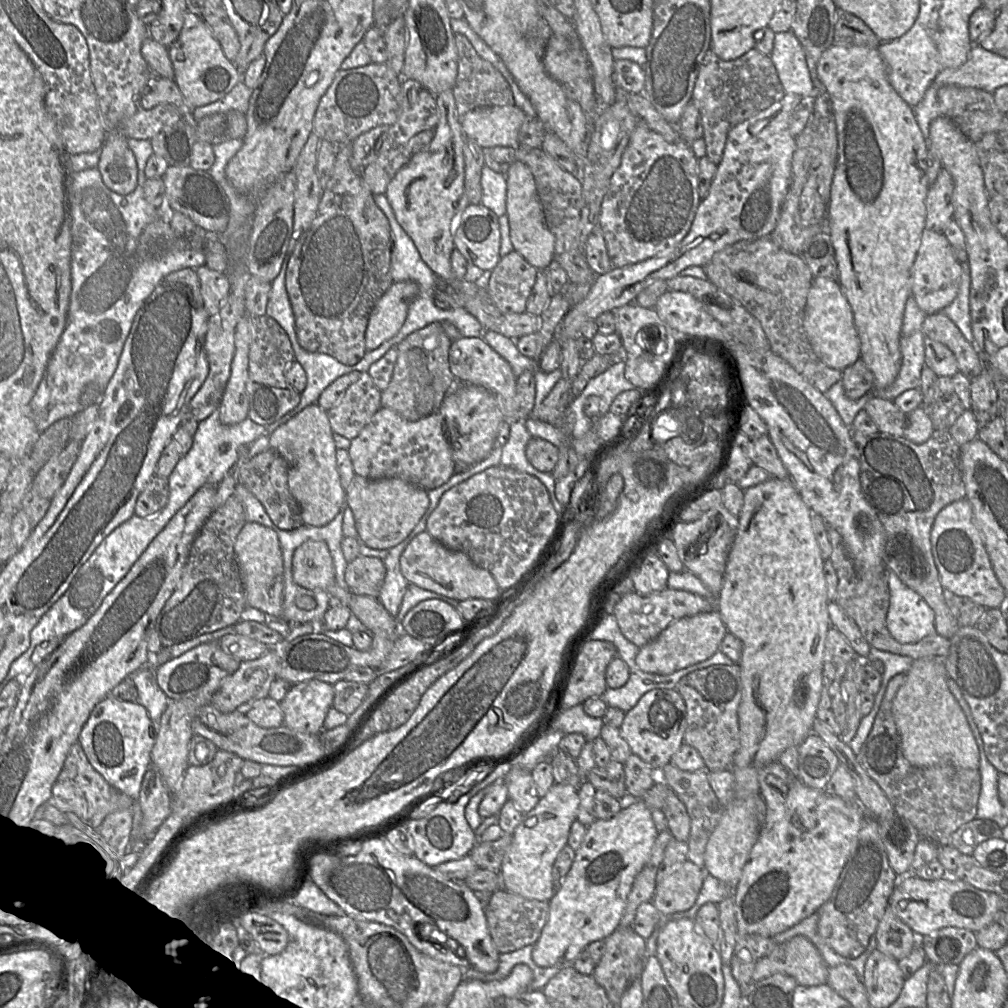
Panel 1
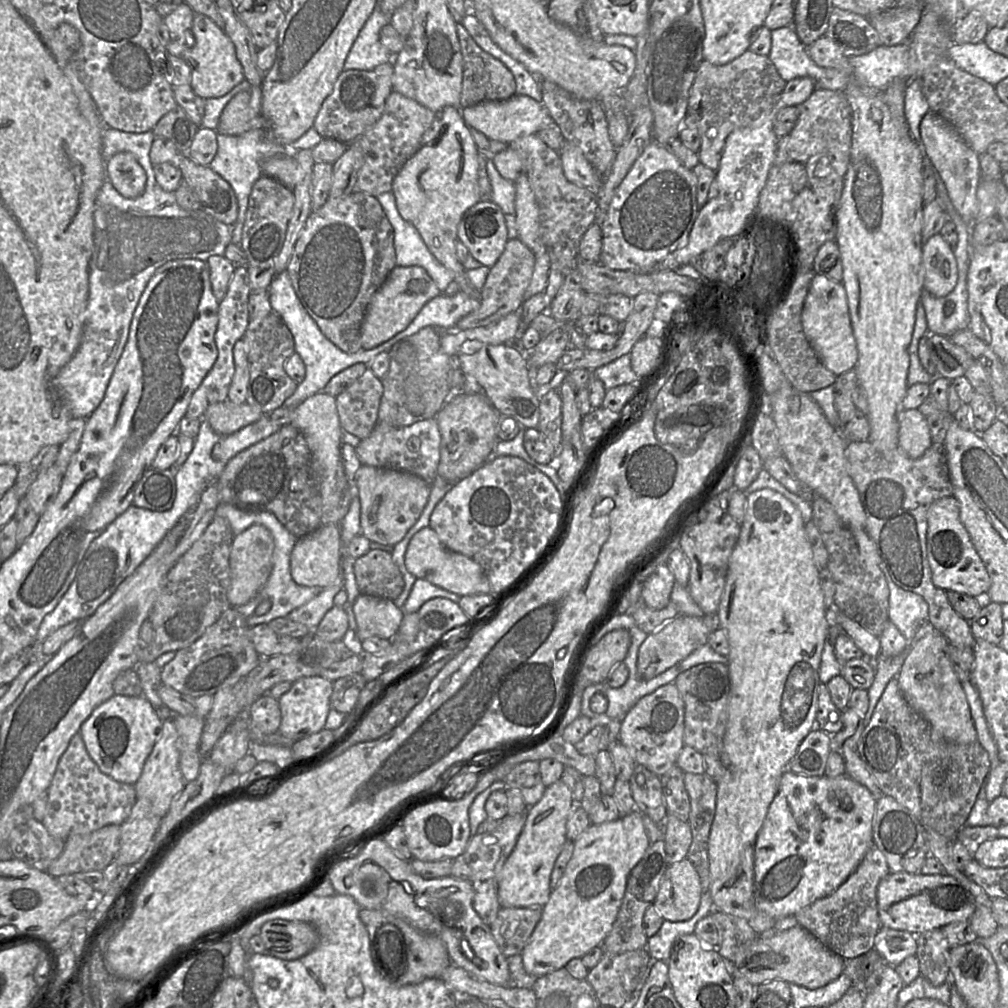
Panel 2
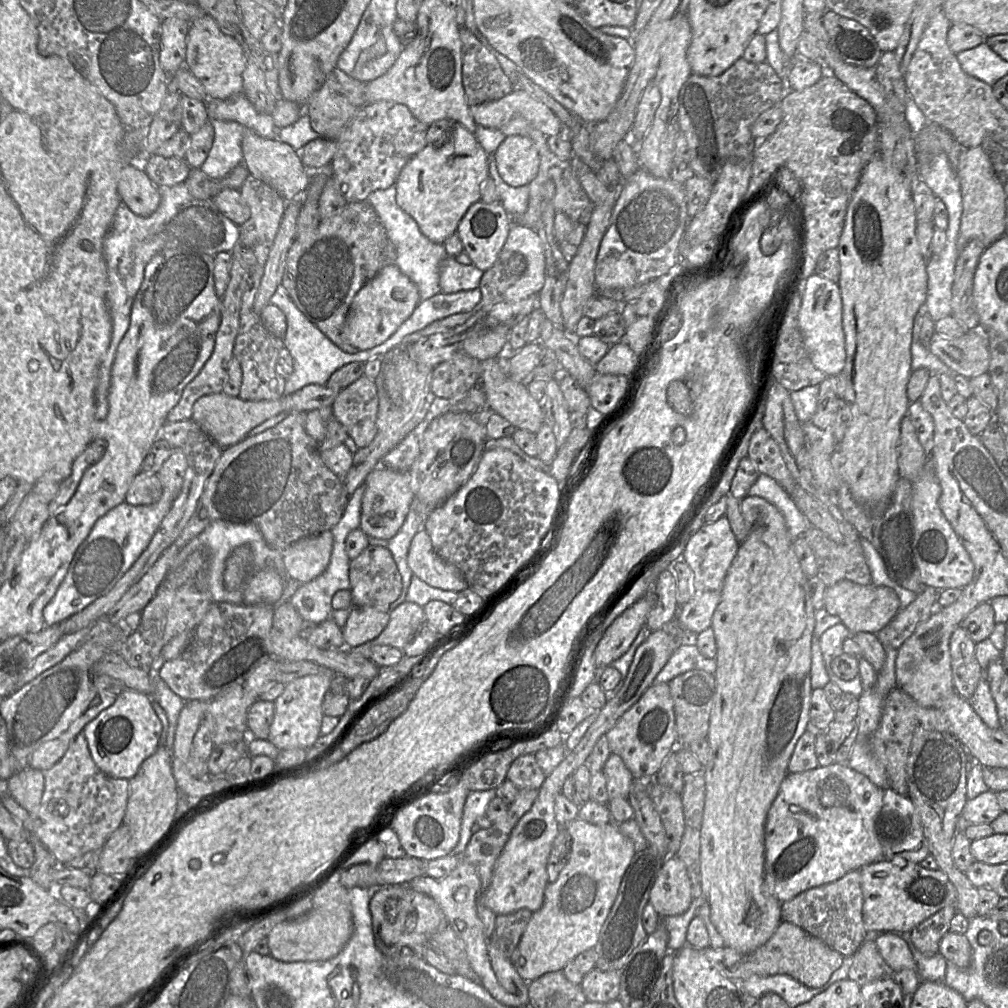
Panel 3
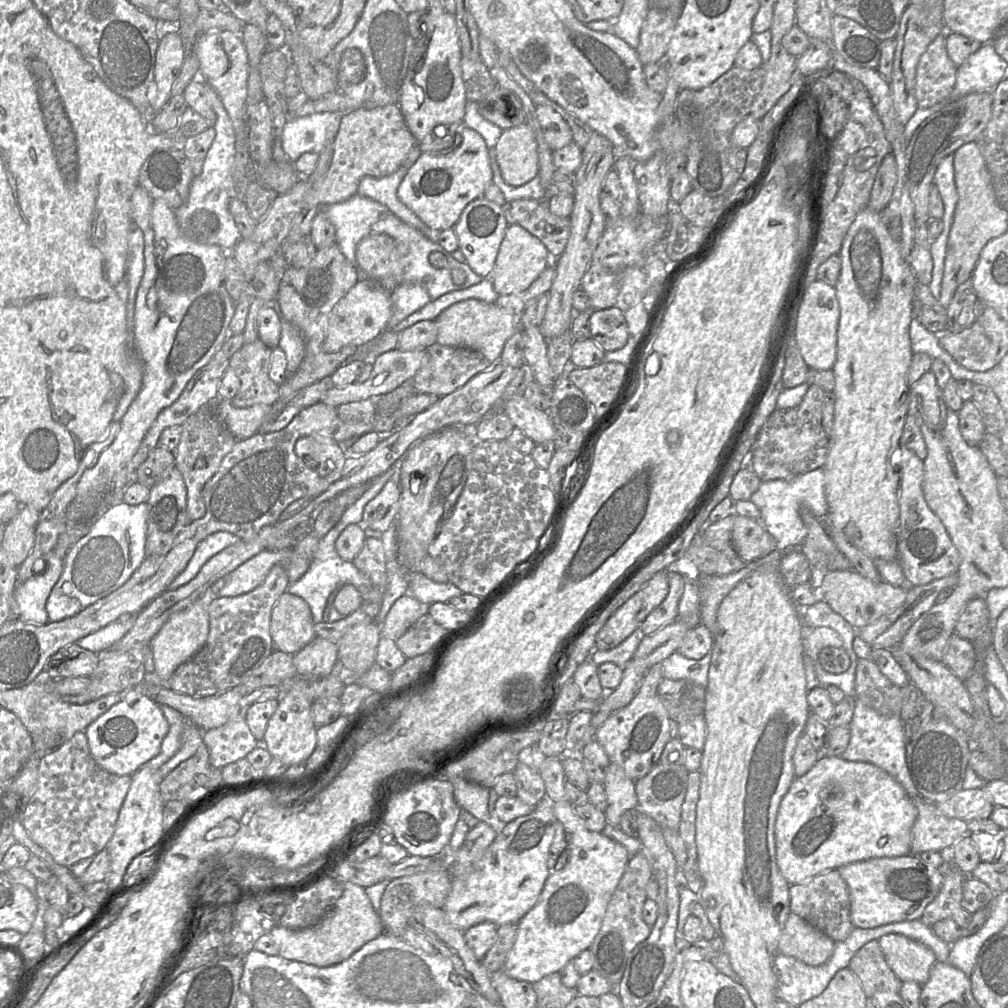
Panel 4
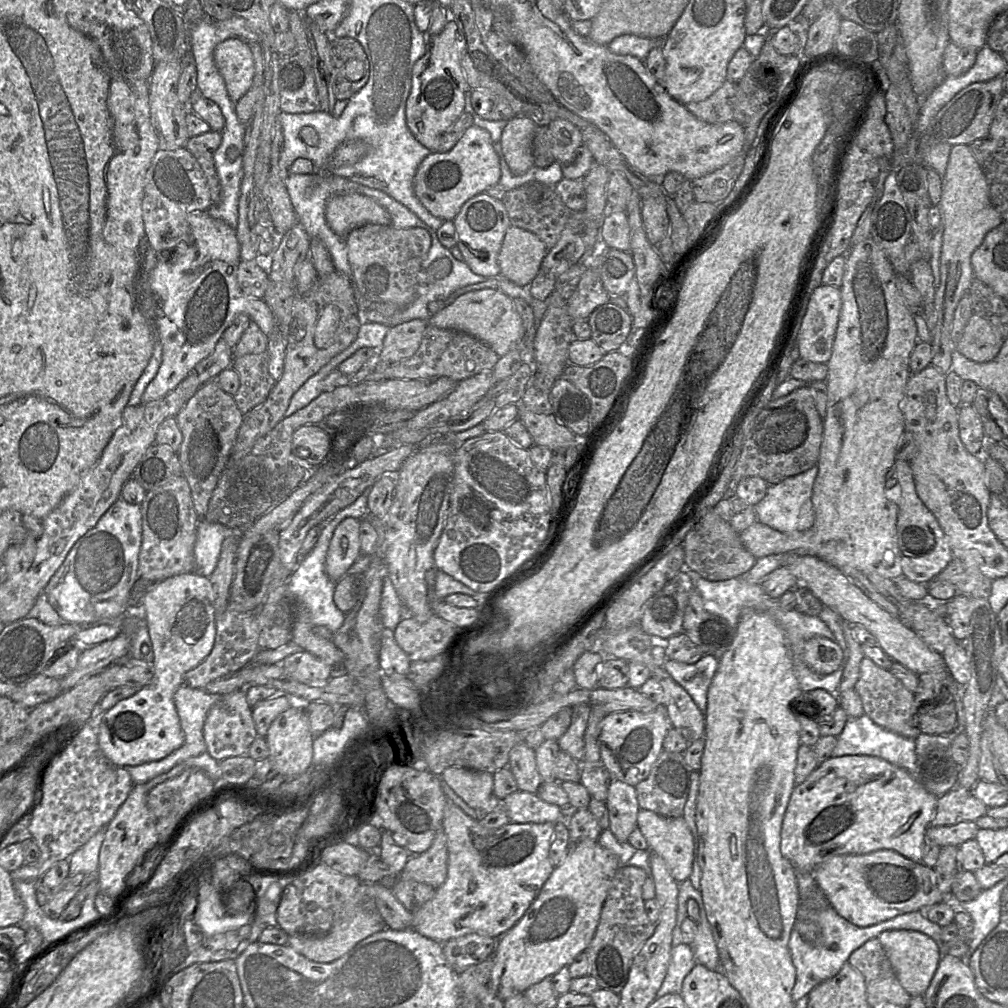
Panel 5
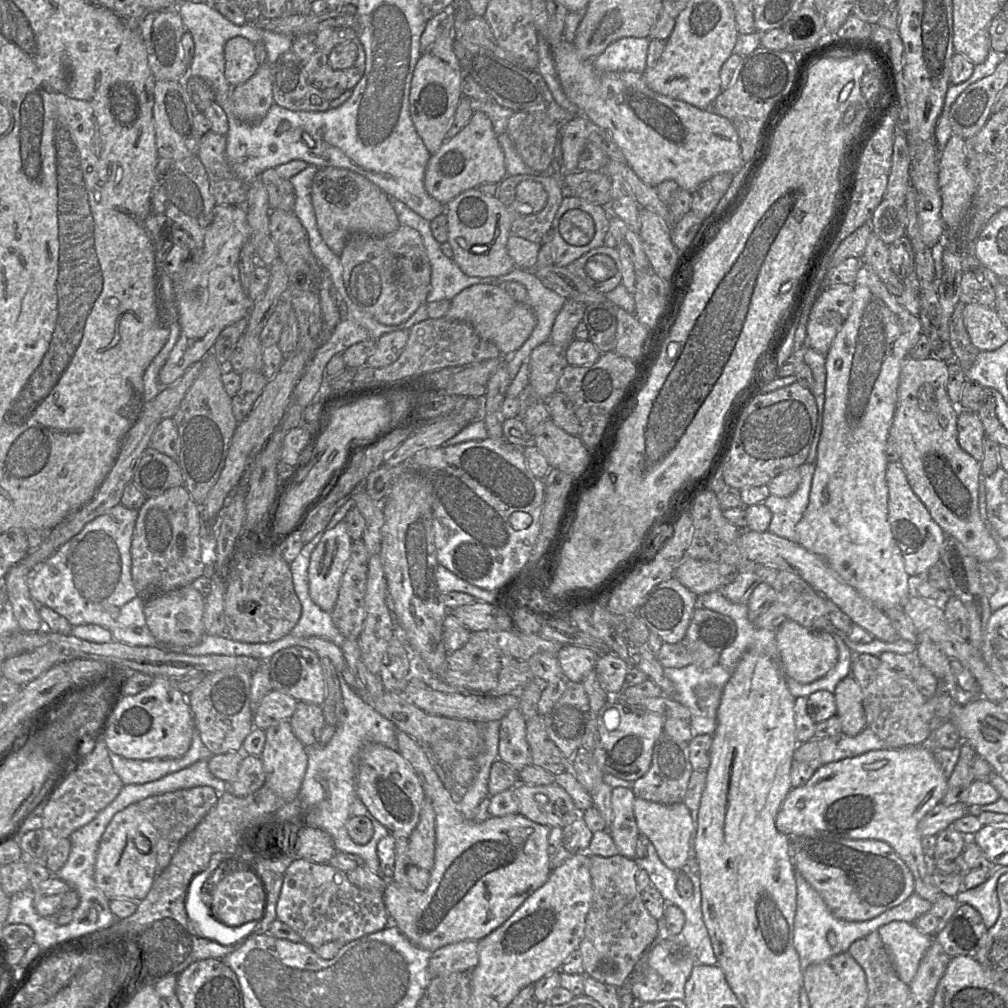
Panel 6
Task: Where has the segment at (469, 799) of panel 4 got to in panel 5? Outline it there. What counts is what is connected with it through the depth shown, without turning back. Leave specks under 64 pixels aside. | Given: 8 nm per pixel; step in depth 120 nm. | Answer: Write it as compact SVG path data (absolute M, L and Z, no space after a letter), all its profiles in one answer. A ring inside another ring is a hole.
M451 766L438 776L473 809L485 806L493 794L493 774L488 772Z

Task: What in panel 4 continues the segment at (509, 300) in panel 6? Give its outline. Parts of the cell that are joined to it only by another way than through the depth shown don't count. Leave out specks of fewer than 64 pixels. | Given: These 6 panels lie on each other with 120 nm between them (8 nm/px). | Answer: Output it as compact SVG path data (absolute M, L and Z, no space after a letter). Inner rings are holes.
M477 299L457 302L441 312L434 320L438 327L437 342L444 346L468 348L481 353L491 363L497 363L505 342L514 334L511 312Z

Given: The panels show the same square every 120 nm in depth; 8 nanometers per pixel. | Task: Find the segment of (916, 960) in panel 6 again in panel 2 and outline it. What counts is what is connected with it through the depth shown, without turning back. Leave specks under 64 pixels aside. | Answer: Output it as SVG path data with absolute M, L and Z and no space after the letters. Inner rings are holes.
M881 926L875 935L873 945L885 963L893 967L916 954L916 937L907 931Z

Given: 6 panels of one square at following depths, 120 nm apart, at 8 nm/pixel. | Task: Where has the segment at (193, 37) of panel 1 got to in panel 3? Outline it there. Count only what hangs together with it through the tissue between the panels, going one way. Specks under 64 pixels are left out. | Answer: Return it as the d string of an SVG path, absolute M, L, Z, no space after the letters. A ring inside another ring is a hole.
M205 14L191 23L187 36L185 66L204 86L211 100L225 100L243 92L243 72L247 56L238 41L225 34L211 16Z

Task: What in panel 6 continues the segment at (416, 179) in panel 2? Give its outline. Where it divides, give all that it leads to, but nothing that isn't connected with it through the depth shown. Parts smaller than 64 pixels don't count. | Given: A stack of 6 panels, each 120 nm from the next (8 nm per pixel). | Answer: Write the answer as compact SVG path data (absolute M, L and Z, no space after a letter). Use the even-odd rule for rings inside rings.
M475 112L464 128L431 155L426 167L424 185L427 192L444 205L460 193L484 183L498 184L506 176L504 152L489 117Z

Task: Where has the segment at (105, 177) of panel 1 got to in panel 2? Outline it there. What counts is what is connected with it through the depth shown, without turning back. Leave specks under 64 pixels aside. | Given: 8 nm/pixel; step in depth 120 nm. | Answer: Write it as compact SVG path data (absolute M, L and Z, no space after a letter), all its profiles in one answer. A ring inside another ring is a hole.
M131 152L113 155L105 165L106 179L126 198L137 198L143 194L147 175Z

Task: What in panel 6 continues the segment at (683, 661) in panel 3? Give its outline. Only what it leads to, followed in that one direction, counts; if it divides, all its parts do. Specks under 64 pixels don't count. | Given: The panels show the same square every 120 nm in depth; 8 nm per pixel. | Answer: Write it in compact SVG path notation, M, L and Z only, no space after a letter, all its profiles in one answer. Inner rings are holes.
M693 664L682 668L664 668L663 671L675 688L675 693L671 698L686 706L691 712L689 724L693 736L699 734L713 735L717 727L717 710L722 691L732 672L727 671L720 664L715 664L712 668L704 671Z

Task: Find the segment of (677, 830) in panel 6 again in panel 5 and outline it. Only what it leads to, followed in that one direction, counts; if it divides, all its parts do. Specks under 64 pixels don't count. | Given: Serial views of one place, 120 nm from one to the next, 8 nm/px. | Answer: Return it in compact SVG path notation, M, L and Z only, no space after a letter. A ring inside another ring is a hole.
M639 809L637 827L651 852L661 856L677 882L689 878L693 862L693 837L682 816L664 817Z

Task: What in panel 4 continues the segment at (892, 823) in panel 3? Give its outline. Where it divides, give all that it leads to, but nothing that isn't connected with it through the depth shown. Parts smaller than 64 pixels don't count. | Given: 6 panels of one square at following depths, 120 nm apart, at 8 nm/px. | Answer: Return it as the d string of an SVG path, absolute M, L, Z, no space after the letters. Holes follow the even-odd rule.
M910 798L918 811L911 830L912 855L926 851L950 851L960 838L969 834L966 821L948 818L937 810L936 805Z

